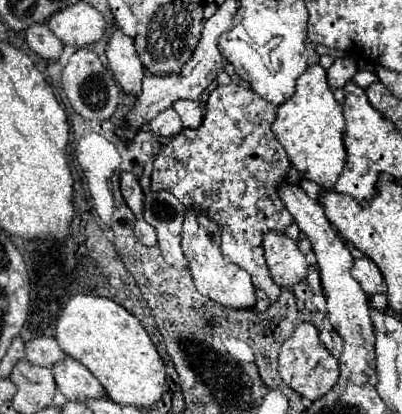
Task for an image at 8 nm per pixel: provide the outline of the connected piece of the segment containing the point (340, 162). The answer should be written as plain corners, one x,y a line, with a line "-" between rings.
313,64
297,80
297,92
277,108
277,118
273,122
273,134
285,148
289,162
309,180
331,188
343,166
345,166
345,146
343,146
343,108
335,100
325,70

